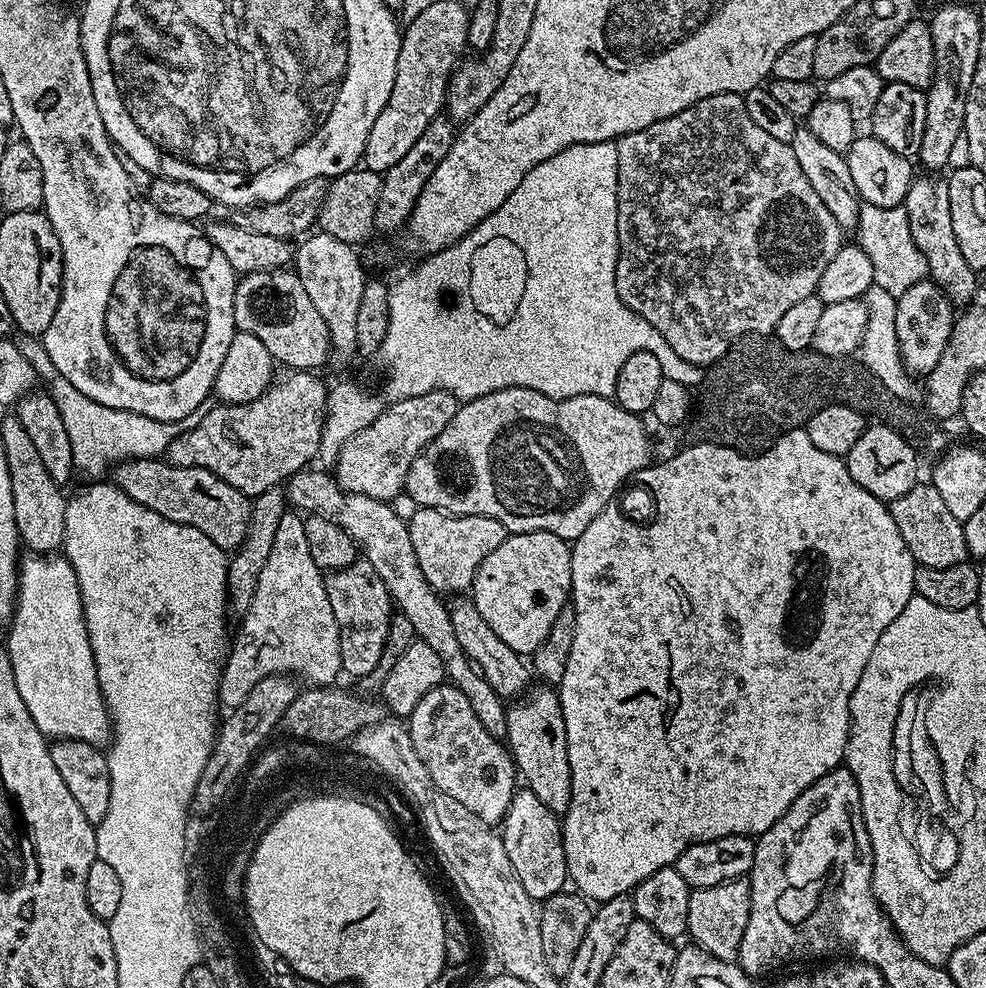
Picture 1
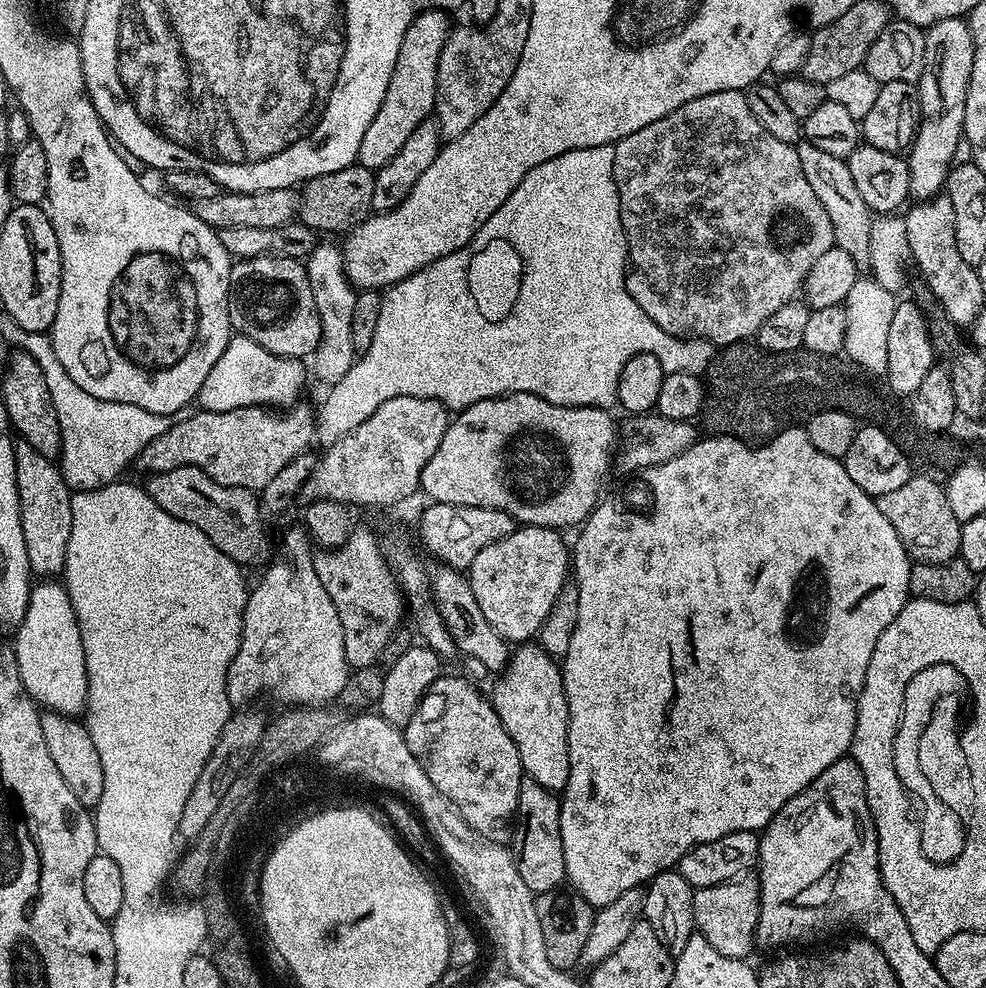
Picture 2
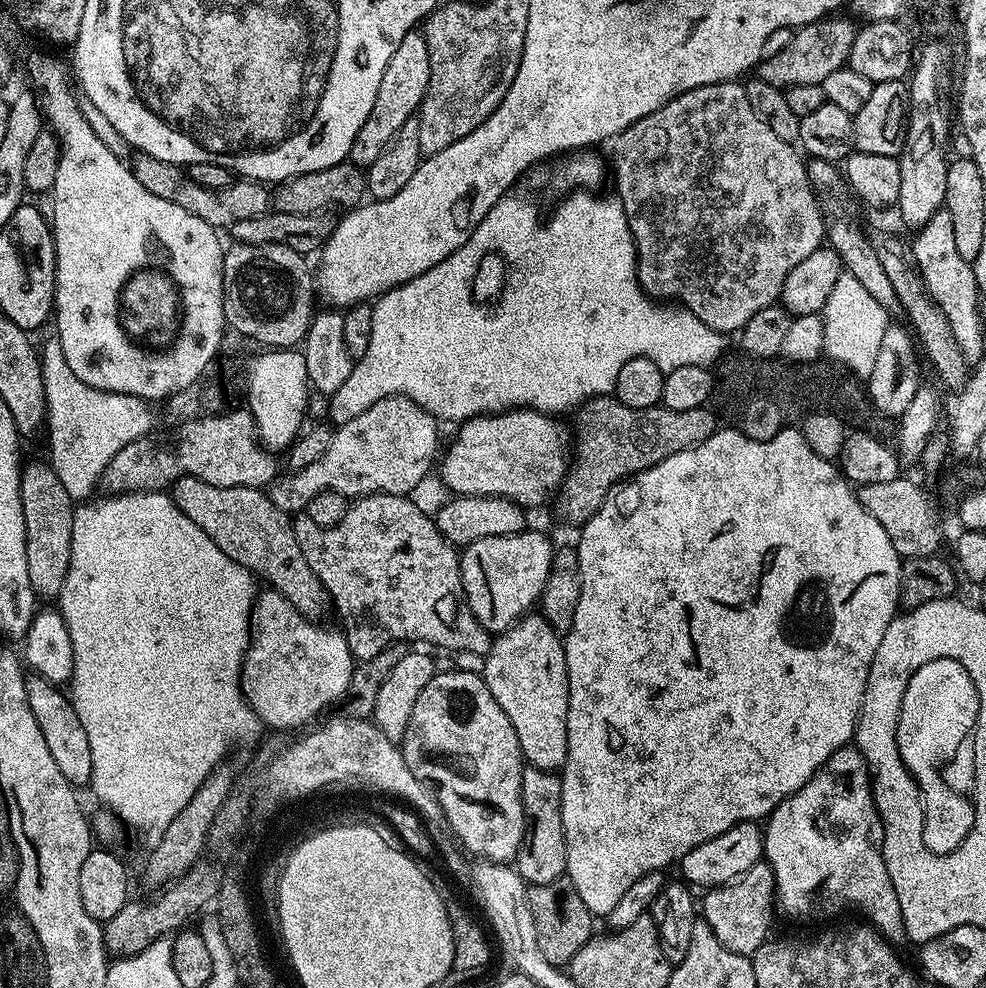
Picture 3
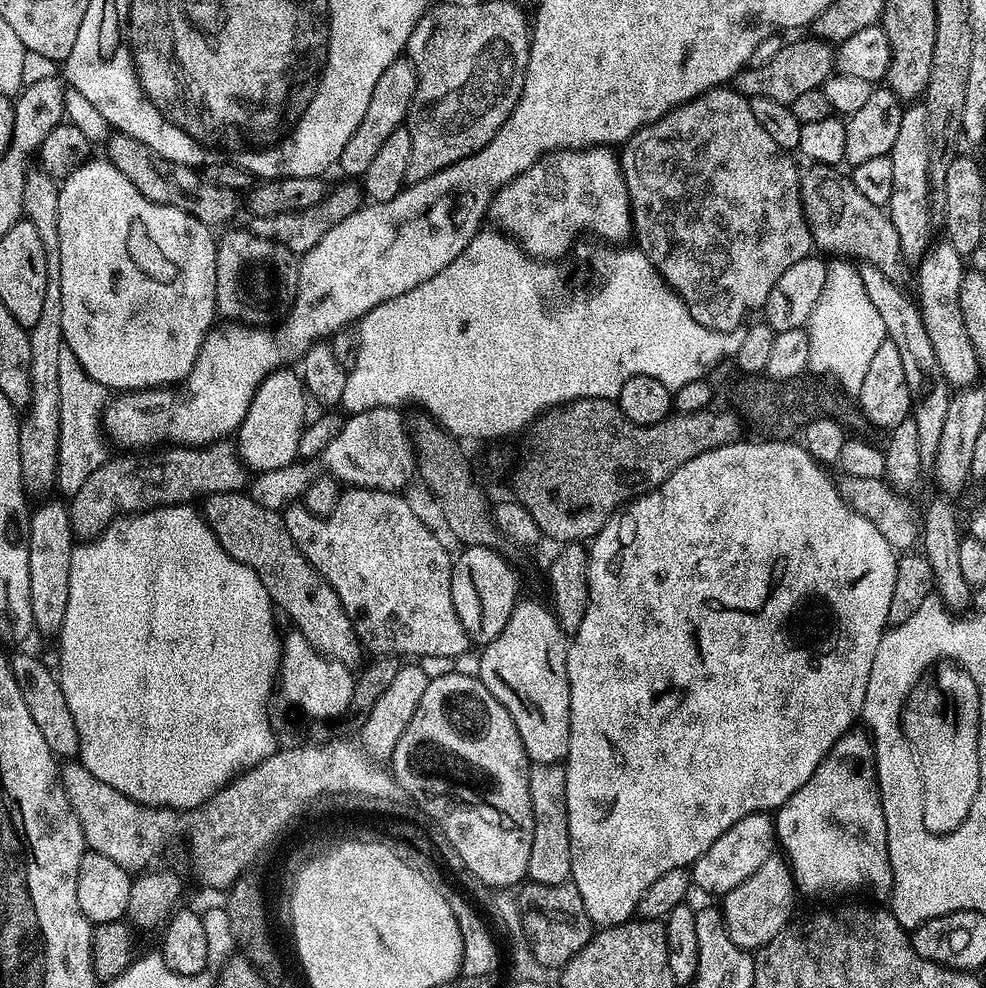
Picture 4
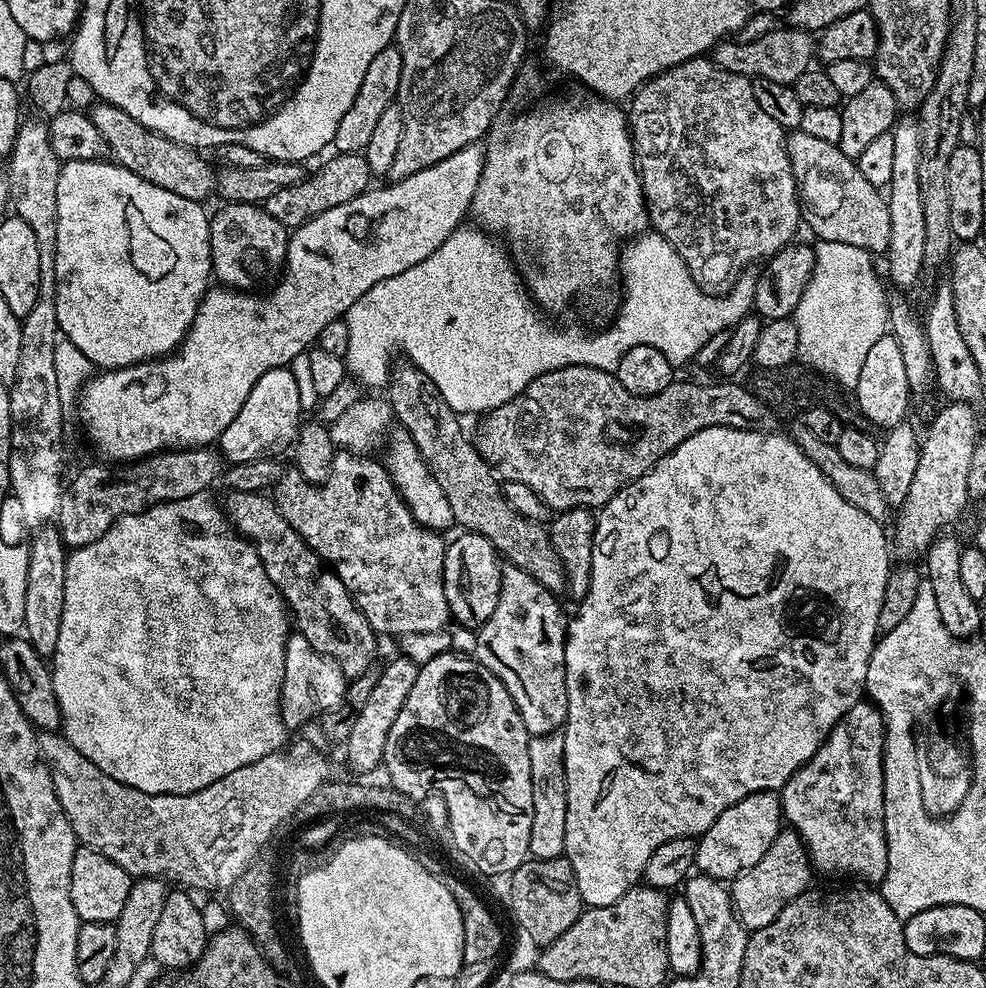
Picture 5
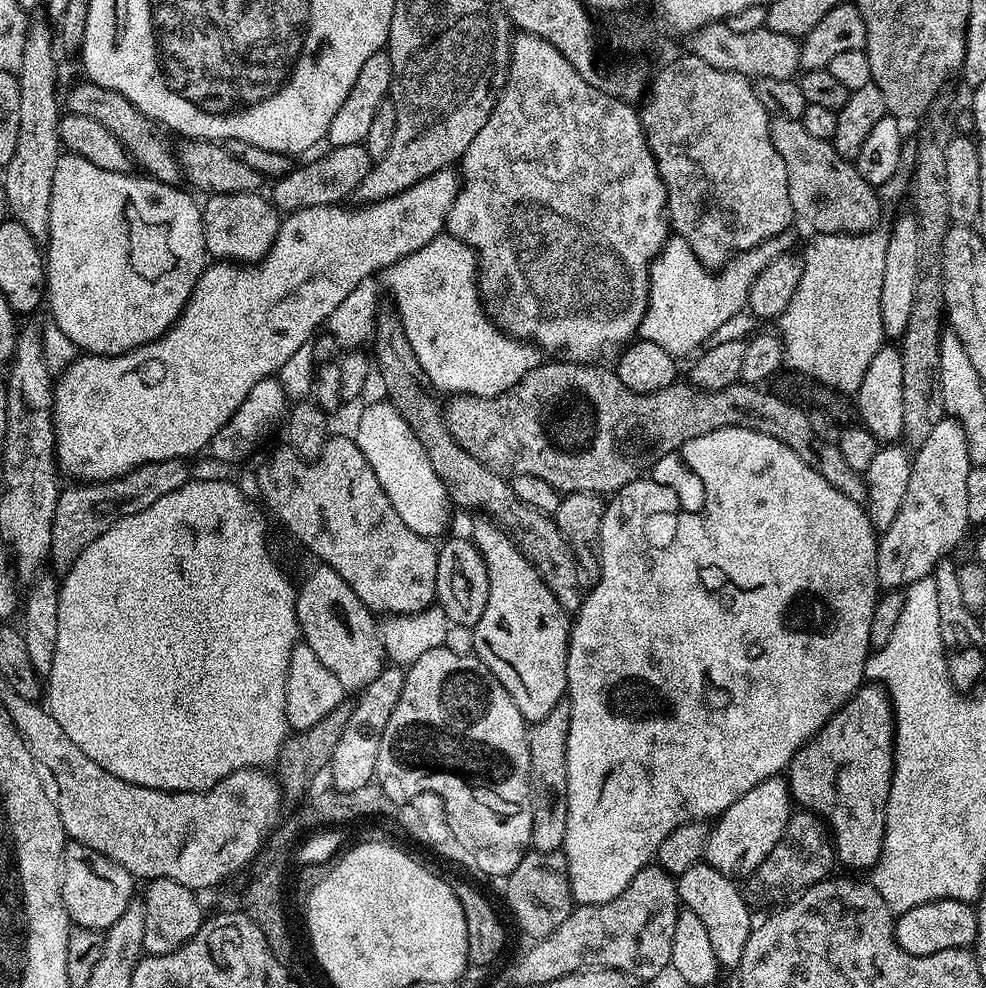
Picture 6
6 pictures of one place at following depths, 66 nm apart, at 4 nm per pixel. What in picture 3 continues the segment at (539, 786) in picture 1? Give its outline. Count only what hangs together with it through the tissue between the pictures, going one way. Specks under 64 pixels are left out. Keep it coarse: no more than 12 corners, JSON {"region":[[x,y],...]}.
{"region":[[529,614],[483,678],[531,767],[568,760],[563,639]]}

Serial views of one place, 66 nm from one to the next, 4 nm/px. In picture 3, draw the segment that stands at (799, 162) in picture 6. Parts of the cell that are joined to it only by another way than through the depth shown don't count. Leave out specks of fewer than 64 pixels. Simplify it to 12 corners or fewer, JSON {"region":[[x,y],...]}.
{"region":[[876,234],[872,245],[903,315],[946,387],[970,366],[926,290],[911,243]]}

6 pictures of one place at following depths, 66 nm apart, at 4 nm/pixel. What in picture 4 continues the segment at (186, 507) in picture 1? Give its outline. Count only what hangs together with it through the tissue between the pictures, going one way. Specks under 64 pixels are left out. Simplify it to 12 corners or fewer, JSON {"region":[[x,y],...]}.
{"region":[[244,490],[202,515],[220,547],[260,575],[275,607],[319,652],[359,665],[353,617]]}

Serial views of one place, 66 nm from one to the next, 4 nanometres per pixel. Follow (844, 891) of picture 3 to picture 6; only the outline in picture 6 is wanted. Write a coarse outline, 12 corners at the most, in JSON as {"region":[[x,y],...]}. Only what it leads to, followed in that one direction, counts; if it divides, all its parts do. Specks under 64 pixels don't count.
{"region":[[861,686],[786,769],[837,861],[884,848],[892,701]]}

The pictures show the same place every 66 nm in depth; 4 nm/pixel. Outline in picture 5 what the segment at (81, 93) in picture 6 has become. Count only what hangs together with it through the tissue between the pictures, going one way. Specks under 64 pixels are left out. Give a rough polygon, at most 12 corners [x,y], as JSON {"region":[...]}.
{"region":[[114,104],[90,115],[123,171],[207,201],[199,151],[142,126]]}

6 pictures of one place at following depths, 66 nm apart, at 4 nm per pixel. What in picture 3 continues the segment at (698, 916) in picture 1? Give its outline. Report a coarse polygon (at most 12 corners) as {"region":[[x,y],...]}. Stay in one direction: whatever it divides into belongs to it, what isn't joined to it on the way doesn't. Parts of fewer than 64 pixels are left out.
{"region":[[766,862],[703,893],[702,919],[726,950],[769,939],[776,883]]}

